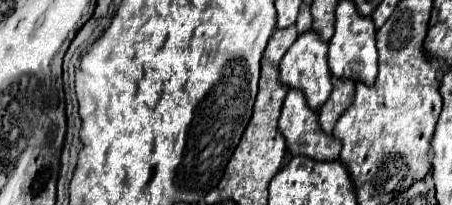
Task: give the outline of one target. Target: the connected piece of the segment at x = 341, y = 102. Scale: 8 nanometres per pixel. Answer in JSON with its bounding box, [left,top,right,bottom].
[318,79,354,135]

